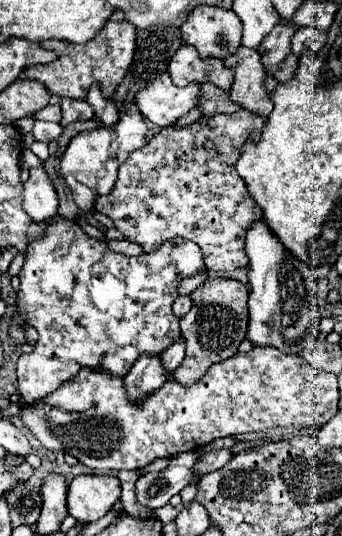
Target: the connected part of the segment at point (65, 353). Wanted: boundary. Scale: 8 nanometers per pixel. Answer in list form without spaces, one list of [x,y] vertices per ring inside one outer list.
[[[54,221],[46,227],[42,239],[28,245],[26,261],[20,271],[20,293],[16,307],[24,319],[38,329],[40,339],[30,355],[18,359],[18,393],[28,405],[36,405],[46,395],[54,393],[62,383],[78,375],[80,369],[110,373],[124,377],[142,355],[160,355],[174,345],[180,335],[178,317],[172,313],[172,303],[178,297],[178,285],[184,277],[196,275],[204,267],[198,245],[184,239],[164,243],[156,253],[138,257],[118,255],[106,243],[88,237],[76,221]]]

